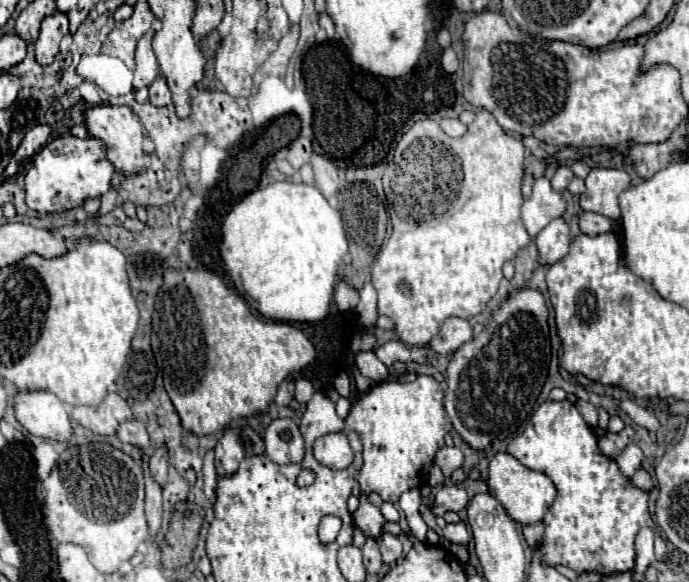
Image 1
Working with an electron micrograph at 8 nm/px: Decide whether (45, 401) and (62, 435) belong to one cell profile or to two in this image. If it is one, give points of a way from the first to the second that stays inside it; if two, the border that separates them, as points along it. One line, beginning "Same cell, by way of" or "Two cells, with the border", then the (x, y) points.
Same cell, by way of (50, 415)

